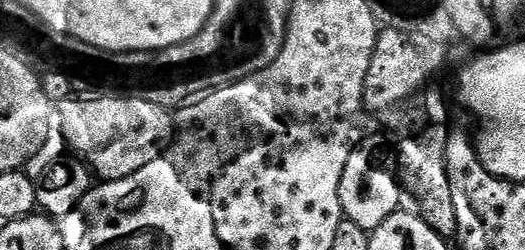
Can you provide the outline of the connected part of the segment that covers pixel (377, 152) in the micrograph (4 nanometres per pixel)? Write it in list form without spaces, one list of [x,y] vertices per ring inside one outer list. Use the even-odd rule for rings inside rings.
[[[372,136],[362,140],[351,154],[351,158],[347,158],[347,166],[343,170],[339,186],[339,202],[344,219],[367,230],[378,228],[399,208],[399,201],[393,197],[393,192],[399,185],[394,165],[391,163],[391,148],[389,152],[388,146],[379,137]]]

